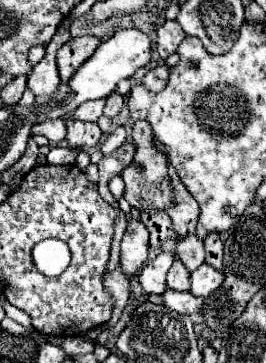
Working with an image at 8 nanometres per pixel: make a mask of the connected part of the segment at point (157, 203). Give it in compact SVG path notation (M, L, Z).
M136 121L132 129L132 139L136 145L136 157L132 165L122 171L122 179L126 183L124 199L138 211L146 209L160 209L166 211L172 203L172 185L168 185L168 157L166 153L156 153L156 145L152 145L152 127L148 121Z

